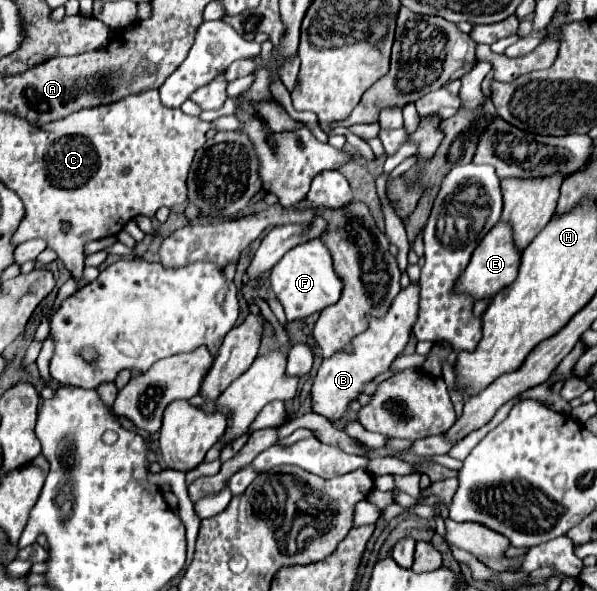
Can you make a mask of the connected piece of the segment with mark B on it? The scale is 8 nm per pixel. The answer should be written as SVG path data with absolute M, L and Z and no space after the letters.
M418 284L404 288L400 296L396 296L392 308L388 310L388 316L370 320L370 328L352 342L354 344L352 354L338 352L336 356L326 358L310 390L312 412L328 418L330 422L344 420L350 402L358 400L358 396L364 392L364 384L372 382L378 374L386 372L392 360L404 350L412 332L412 324L416 320L416 308L418 308Z

